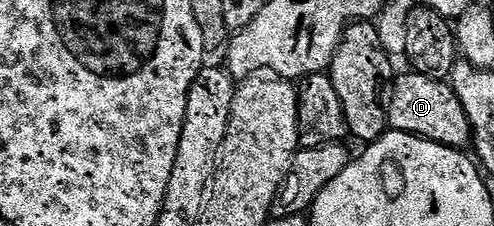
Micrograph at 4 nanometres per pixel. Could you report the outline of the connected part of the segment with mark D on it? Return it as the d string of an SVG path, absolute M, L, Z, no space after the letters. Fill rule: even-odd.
M413 70L409 88L401 88L397 98L389 98L386 105L388 125L396 132L420 136L460 150L466 149L472 143L469 114L465 114L465 106L461 106L454 88L448 81L434 80Z

